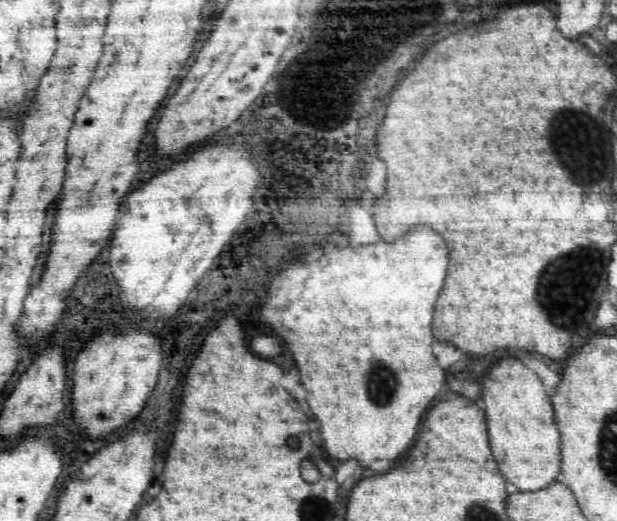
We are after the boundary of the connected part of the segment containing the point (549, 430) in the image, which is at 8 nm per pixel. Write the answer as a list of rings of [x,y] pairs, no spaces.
[[[504,358],[490,368],[482,390],[490,446],[504,478],[522,492],[536,492],[550,486],[561,472],[560,431],[552,401],[540,378],[520,360]]]

